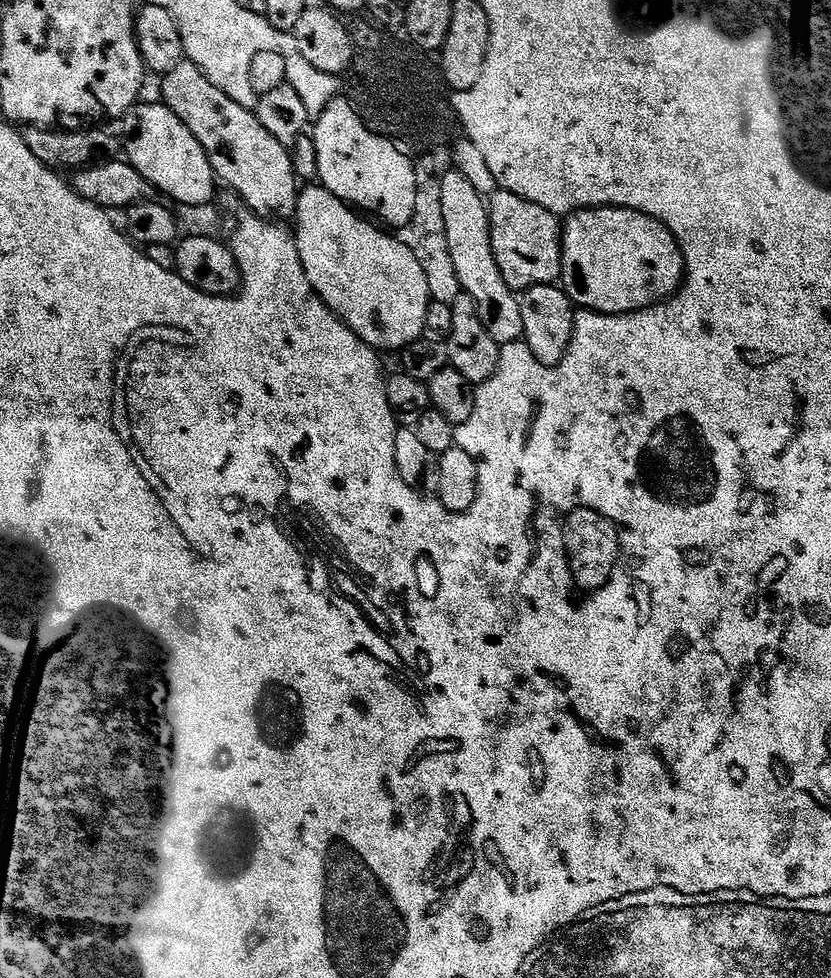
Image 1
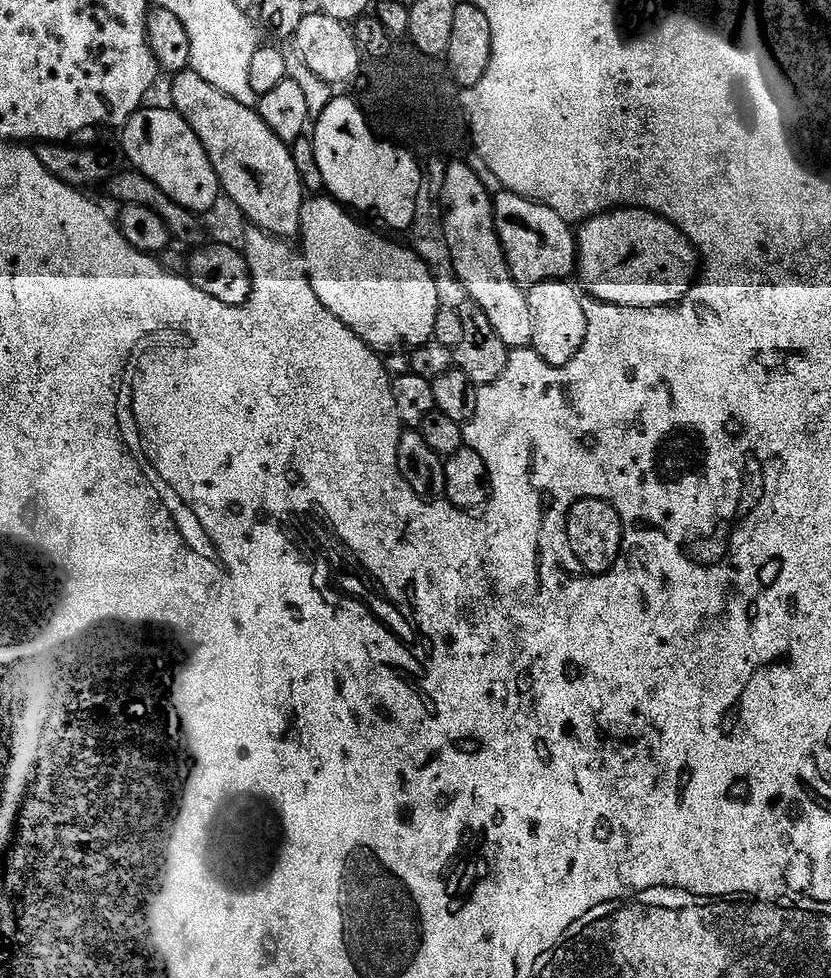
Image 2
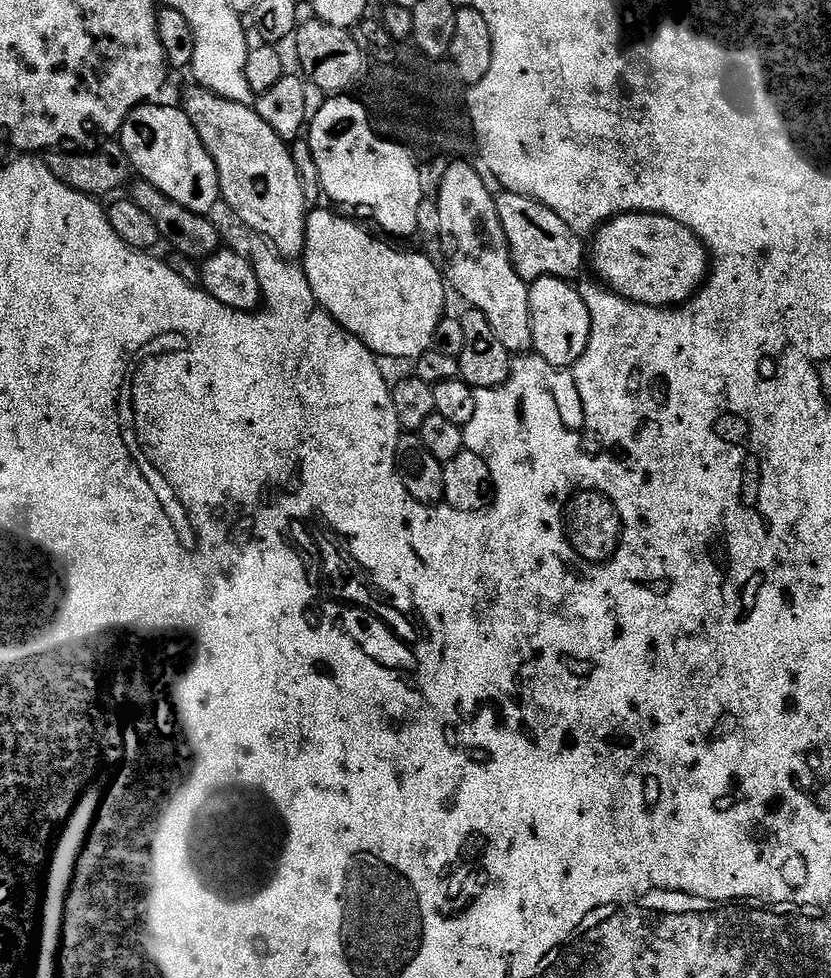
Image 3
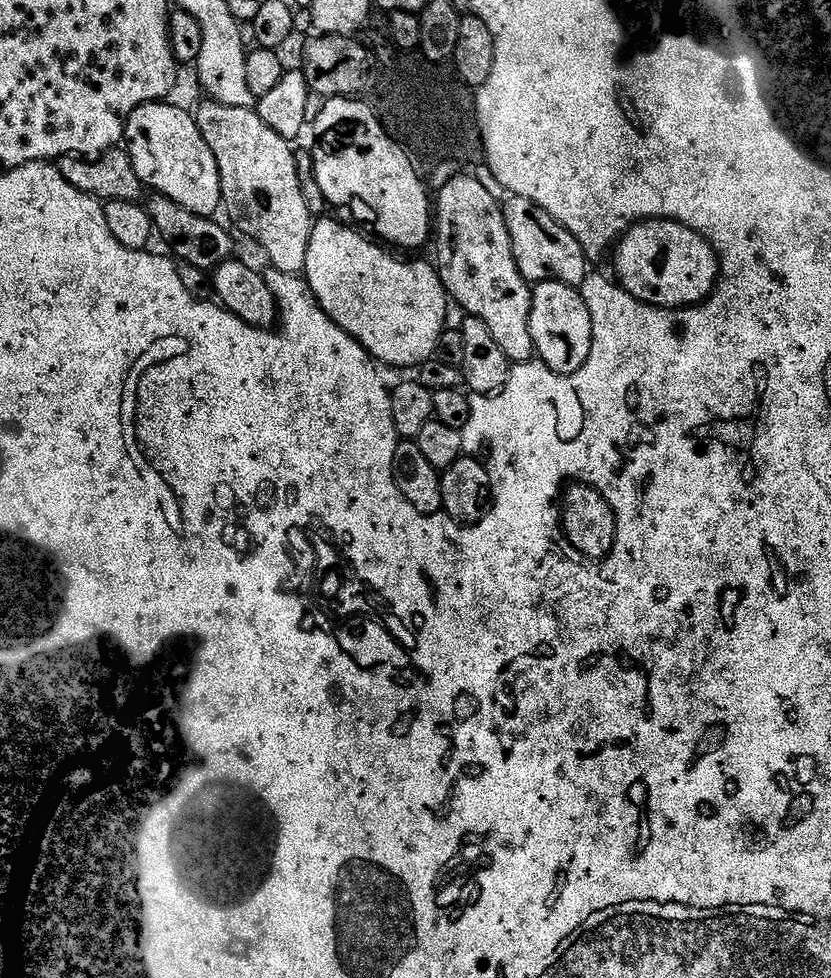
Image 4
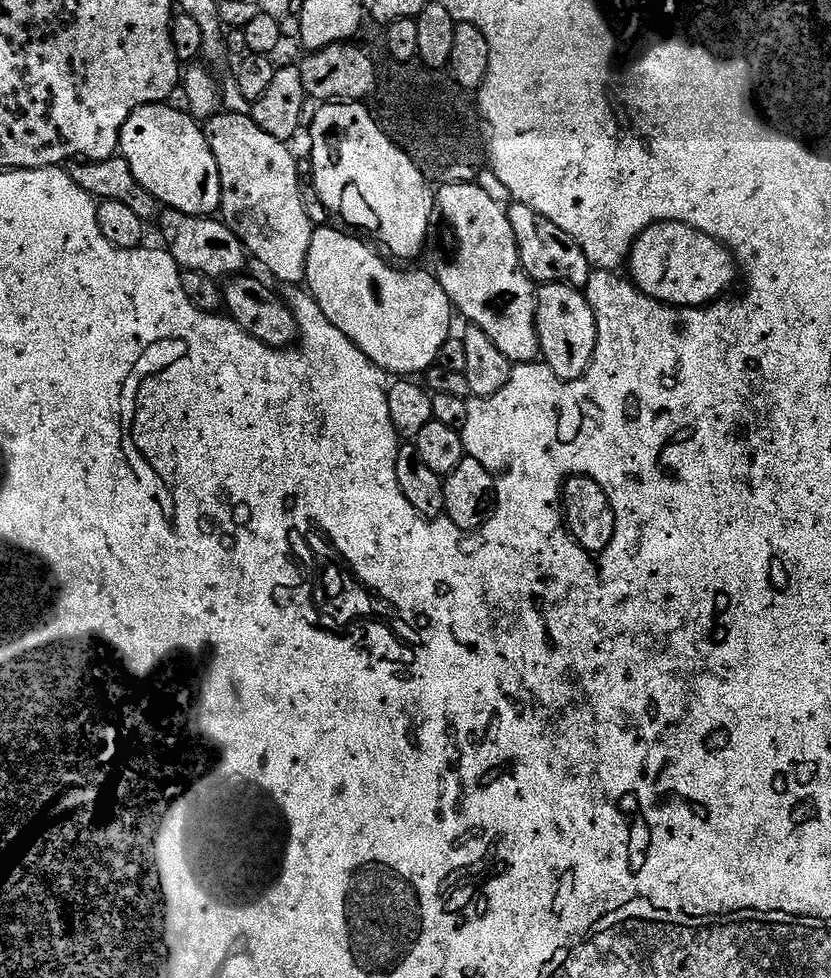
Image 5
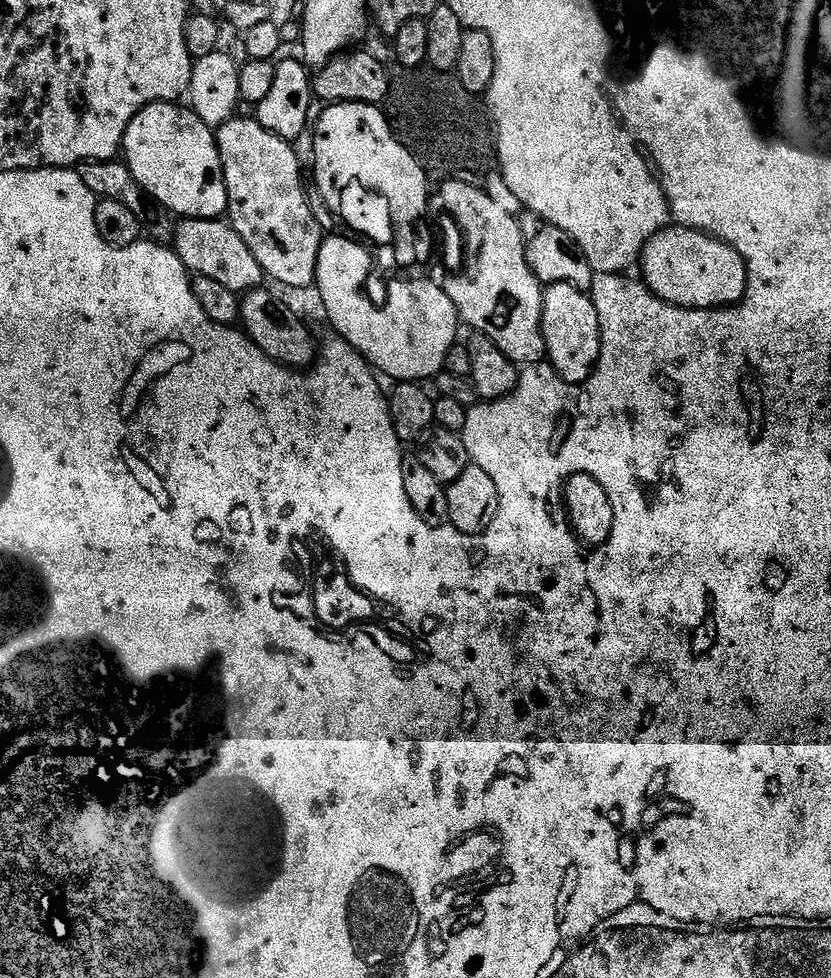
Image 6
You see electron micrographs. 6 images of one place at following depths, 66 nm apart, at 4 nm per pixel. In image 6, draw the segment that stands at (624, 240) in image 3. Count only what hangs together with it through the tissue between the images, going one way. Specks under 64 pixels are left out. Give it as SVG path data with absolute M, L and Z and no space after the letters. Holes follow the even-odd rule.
M673 226L663 228L660 232L653 234L640 254L638 268L644 271L643 283L647 284L655 296L679 308L693 310L730 308L744 299L744 292L748 289L748 271L738 250L734 250L726 242L708 235L707 232L700 232L696 228Z

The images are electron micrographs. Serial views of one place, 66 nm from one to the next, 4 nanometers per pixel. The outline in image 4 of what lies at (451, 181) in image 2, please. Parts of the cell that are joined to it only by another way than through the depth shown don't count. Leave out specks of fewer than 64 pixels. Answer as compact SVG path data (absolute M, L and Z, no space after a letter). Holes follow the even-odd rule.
M472 174L445 179L439 185L440 197L434 200L434 232L440 235L440 253L435 263L438 265L440 280L444 290L460 308L465 308L468 316L481 320L494 334L494 342L502 349L502 354L512 364L527 364L536 356L534 338L530 338L530 306L532 305L532 288L522 278L514 262L510 234L506 230L506 218L501 201L489 195L489 192Z

